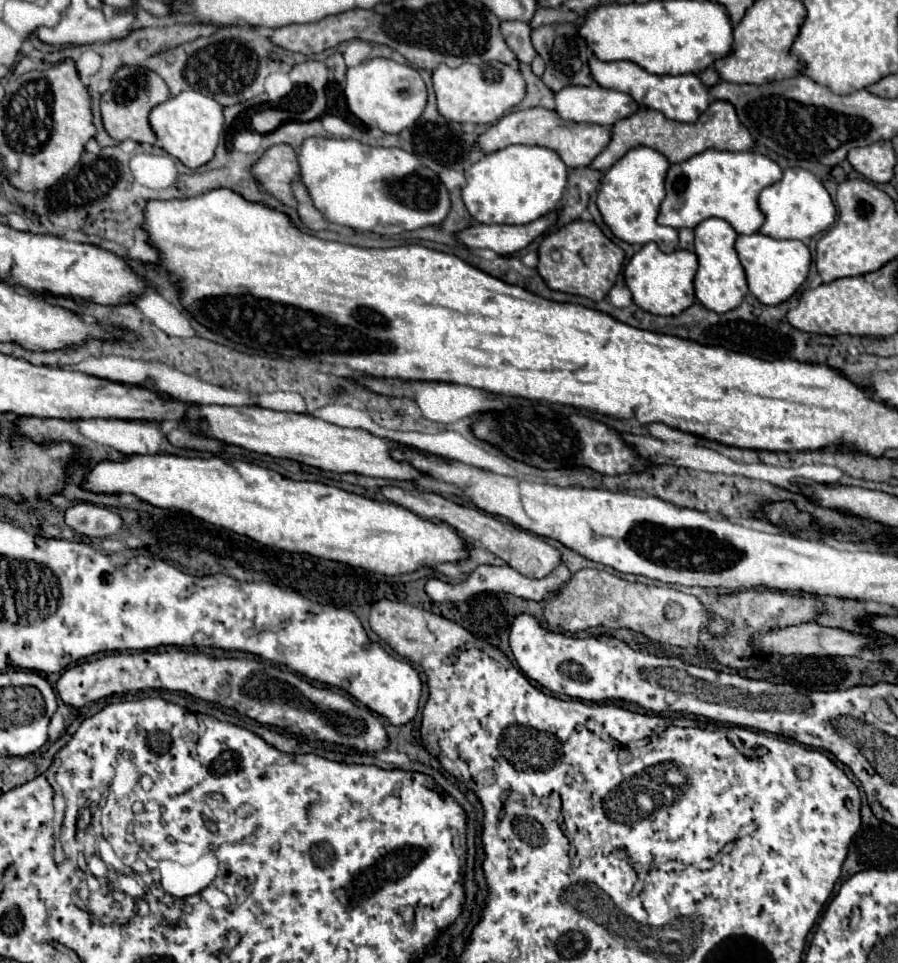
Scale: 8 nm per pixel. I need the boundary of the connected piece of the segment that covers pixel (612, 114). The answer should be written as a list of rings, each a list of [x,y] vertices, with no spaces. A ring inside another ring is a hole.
[[[567,86],[555,94],[555,112],[573,122],[613,126],[639,110],[629,94],[601,86]]]

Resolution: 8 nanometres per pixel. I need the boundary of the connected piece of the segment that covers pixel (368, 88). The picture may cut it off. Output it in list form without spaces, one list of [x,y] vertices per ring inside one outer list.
[[[373,58],[349,68],[345,96],[349,110],[361,122],[365,122],[369,128],[381,128],[387,134],[399,134],[401,130],[414,126],[427,104],[427,88],[419,72],[407,64],[387,58]]]

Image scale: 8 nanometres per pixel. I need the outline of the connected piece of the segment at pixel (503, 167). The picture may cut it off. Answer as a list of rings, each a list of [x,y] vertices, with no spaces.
[[[507,146],[487,154],[465,170],[467,186],[463,188],[463,202],[471,216],[481,224],[527,224],[557,208],[567,186],[567,166],[561,156],[545,146]]]

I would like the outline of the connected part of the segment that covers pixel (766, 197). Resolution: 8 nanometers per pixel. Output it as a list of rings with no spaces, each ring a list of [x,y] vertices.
[[[787,168],[779,182],[767,186],[759,196],[759,208],[765,214],[765,224],[759,232],[771,238],[807,240],[827,230],[837,216],[837,210],[825,186],[809,170],[803,168]]]

